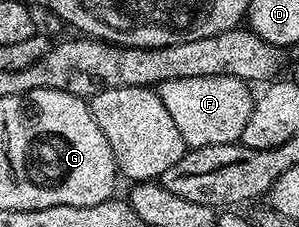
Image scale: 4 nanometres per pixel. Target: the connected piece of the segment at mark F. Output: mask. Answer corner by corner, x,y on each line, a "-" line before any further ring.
194,77
193,79
169,79
157,87
165,111
173,118
177,131
188,149
200,149
210,145
233,145
242,138
245,123
249,123
253,104
252,86
236,77

